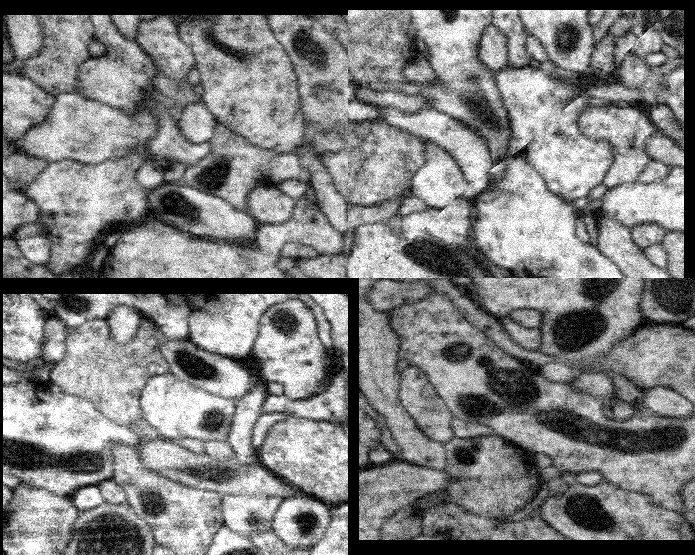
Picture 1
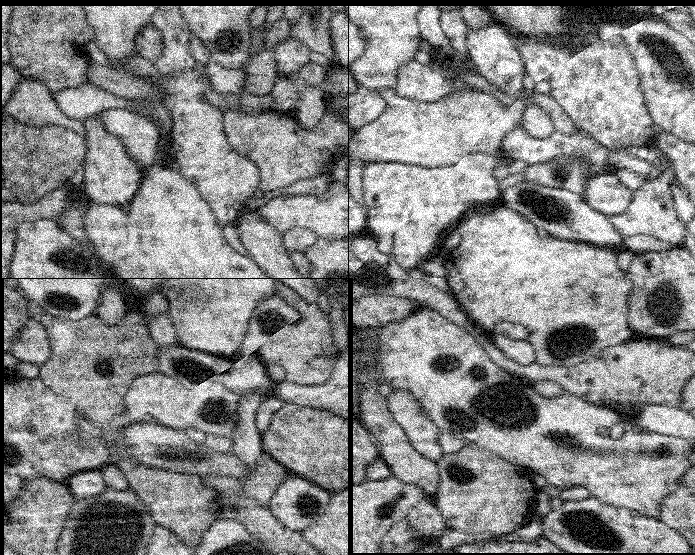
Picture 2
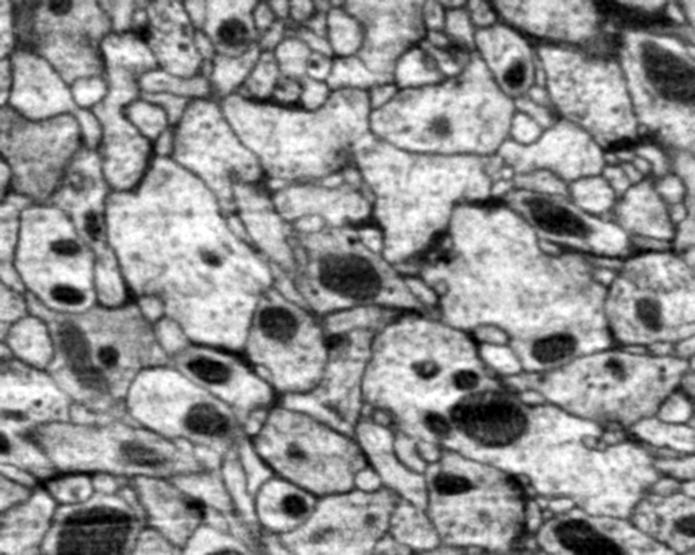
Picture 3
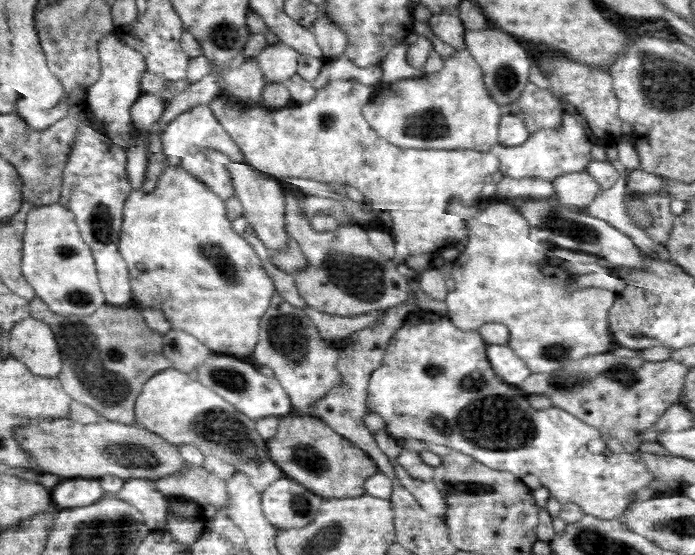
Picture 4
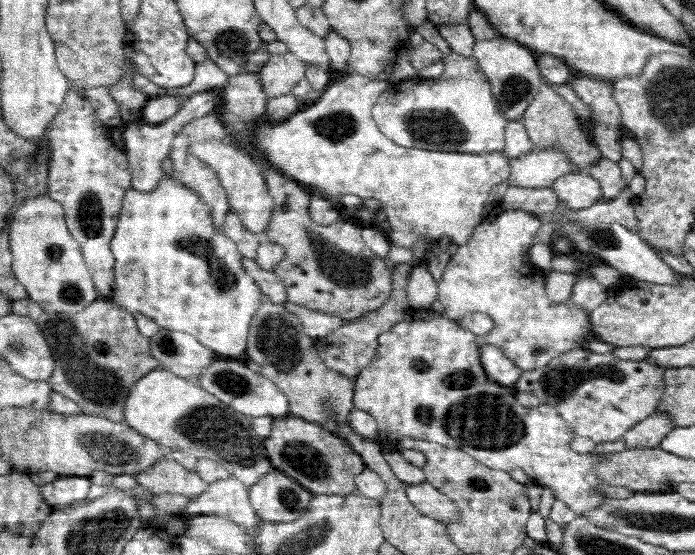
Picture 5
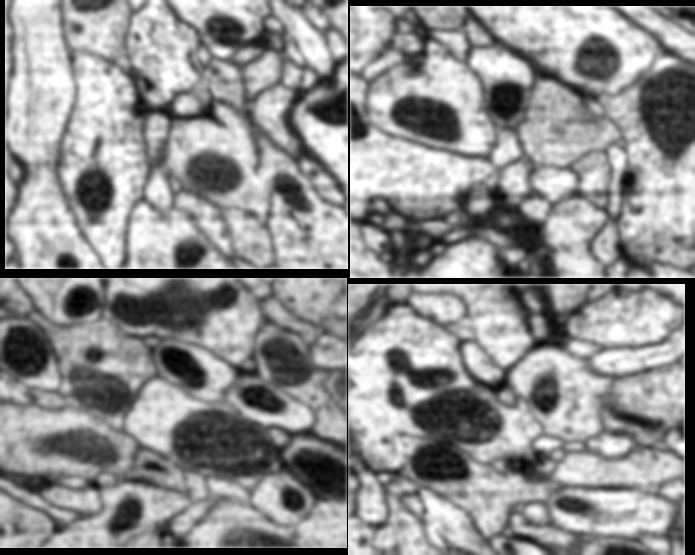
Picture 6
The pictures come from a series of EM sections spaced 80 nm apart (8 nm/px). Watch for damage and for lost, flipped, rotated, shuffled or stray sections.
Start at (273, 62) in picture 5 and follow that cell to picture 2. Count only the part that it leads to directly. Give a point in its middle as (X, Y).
(292, 55)

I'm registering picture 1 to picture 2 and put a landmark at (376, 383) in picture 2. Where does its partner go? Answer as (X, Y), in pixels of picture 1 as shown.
(383, 369)

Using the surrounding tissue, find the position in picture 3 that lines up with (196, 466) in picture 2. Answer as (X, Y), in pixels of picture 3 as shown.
(184, 471)

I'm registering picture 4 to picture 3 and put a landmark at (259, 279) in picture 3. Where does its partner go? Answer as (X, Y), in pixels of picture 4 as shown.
(268, 282)

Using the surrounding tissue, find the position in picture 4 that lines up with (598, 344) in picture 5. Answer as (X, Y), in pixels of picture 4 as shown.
(607, 347)

